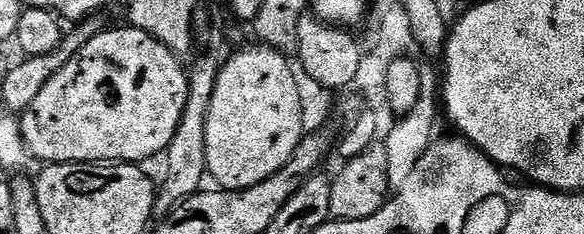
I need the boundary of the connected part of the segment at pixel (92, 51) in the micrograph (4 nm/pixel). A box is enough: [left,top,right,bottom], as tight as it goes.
[19,24,188,164]

